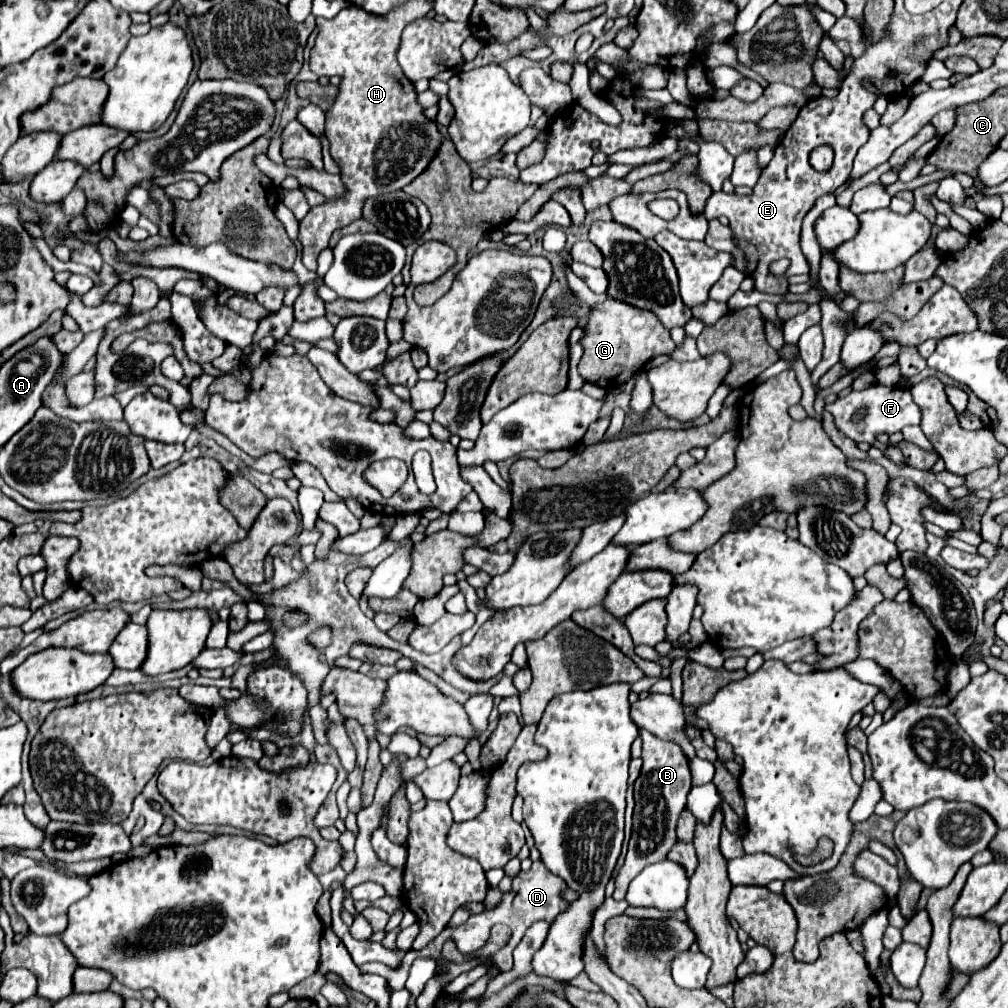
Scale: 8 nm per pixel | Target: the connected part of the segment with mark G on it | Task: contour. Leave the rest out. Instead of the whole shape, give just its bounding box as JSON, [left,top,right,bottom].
[578,296,676,388]

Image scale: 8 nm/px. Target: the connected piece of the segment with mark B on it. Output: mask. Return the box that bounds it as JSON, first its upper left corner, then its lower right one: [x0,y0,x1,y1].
[614,730,692,900]

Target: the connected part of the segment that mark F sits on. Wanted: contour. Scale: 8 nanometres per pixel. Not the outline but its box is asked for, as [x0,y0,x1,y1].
[826,384,920,444]

